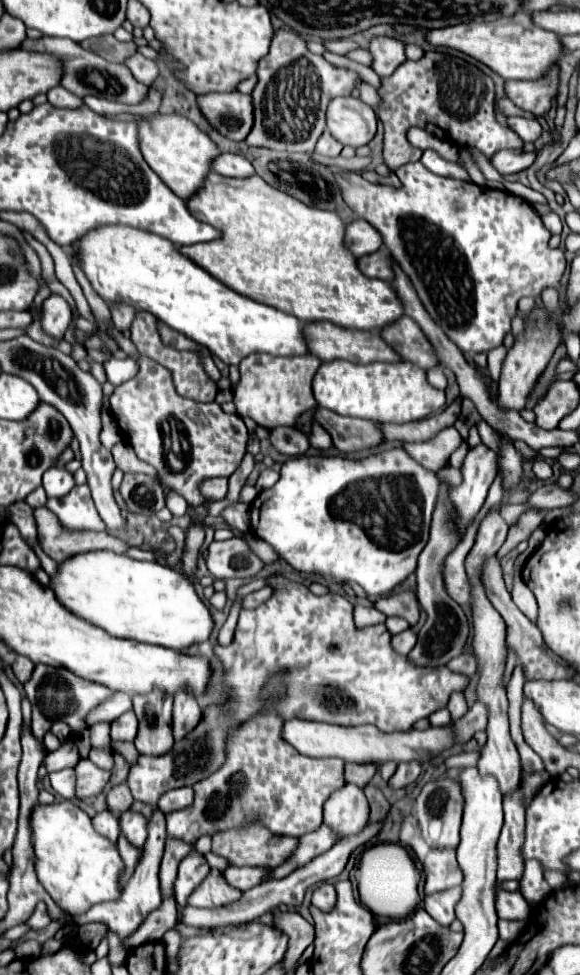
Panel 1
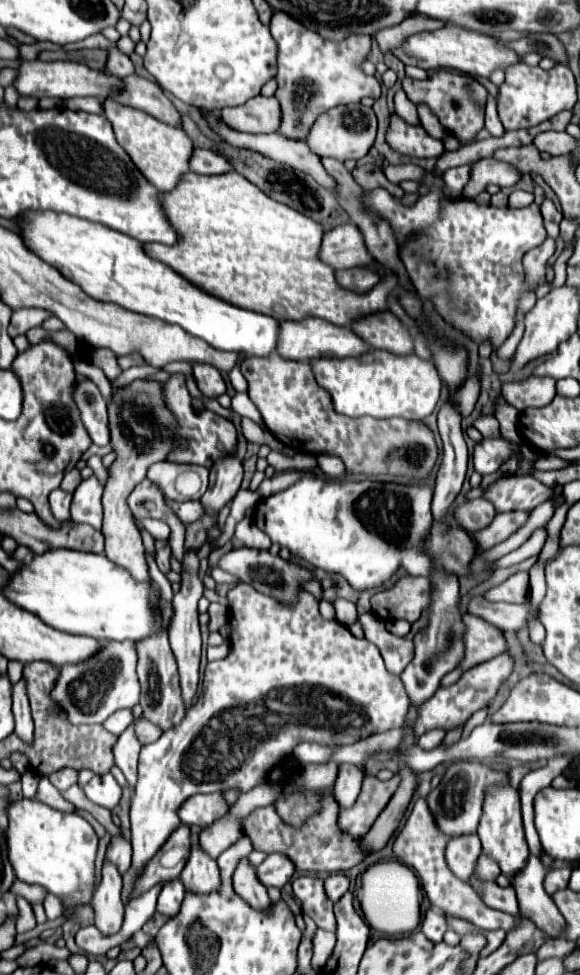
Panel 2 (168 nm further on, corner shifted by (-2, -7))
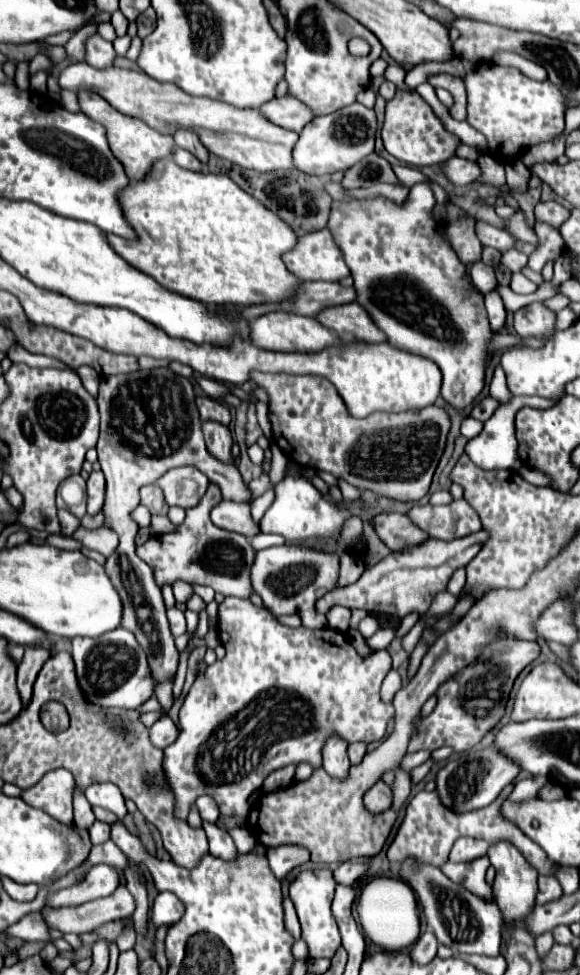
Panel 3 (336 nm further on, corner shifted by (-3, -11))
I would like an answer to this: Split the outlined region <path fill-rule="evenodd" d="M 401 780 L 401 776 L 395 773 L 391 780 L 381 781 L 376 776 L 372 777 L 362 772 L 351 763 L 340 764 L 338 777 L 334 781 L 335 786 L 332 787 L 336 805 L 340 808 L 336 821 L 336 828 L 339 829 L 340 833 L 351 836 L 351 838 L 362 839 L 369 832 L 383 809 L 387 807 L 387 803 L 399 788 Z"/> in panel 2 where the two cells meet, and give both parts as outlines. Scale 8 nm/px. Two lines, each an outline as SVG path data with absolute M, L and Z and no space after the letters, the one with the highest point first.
M351 763L340 764L338 777L334 781L332 792L336 805L340 809L351 809L361 793L365 772Z
M398 773L388 781L381 781L376 776L364 774L361 793L351 809L340 809L336 828L351 838L360 838L369 832L375 820L380 816L387 803L393 797L401 776Z

